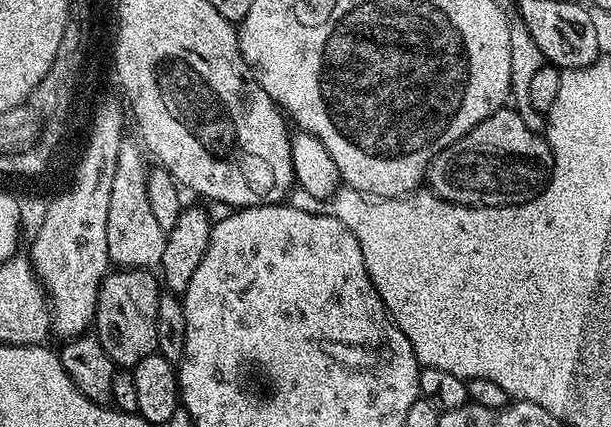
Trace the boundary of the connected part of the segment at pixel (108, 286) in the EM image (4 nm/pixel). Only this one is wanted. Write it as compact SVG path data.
M118 268L107 272L102 279L92 328L100 346L104 346L108 358L112 358L119 369L133 369L144 358L155 355L158 346L156 306L159 295L159 277L145 268Z

